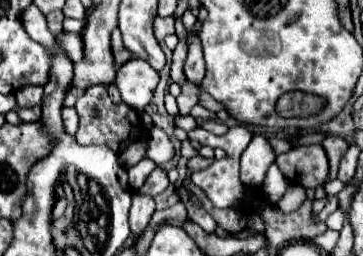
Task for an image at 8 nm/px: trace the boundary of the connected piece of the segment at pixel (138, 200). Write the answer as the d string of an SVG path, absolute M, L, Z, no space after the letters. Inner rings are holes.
M133 190L131 210L129 210L129 226L133 232L143 232L149 226L149 220L155 212L155 200L153 196L141 194L139 190Z

